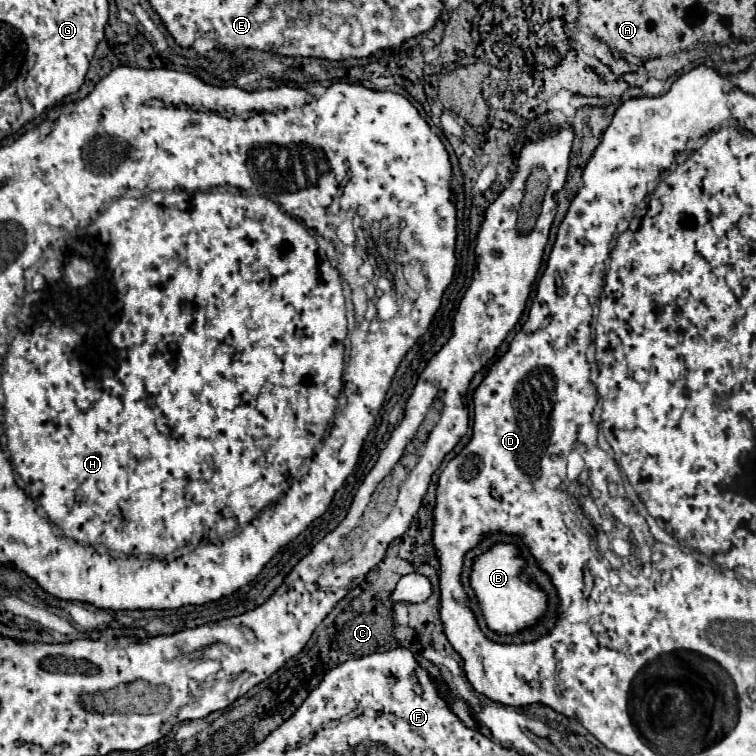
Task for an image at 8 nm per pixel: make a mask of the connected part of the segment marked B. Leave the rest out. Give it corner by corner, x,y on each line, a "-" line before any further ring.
496,542
474,558
470,588
476,594
488,630
496,634
520,634
546,618
548,594
534,580
524,580
520,576
524,564
526,560
522,558
518,544
512,542

